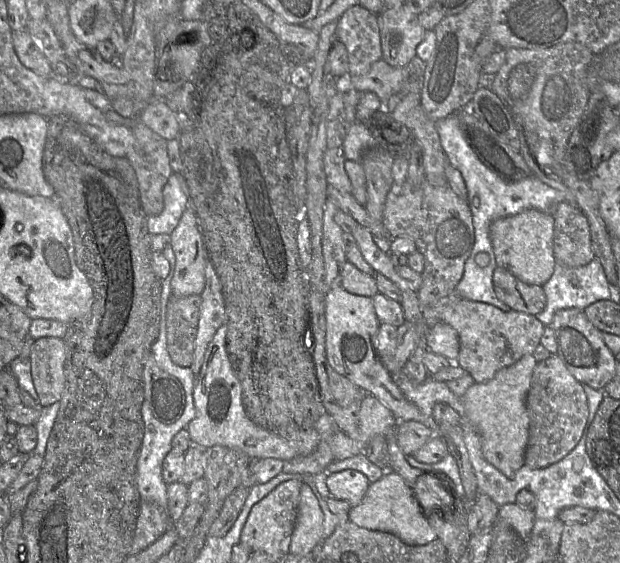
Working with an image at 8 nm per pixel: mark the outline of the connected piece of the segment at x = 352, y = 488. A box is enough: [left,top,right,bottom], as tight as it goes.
[326,469,370,507]

